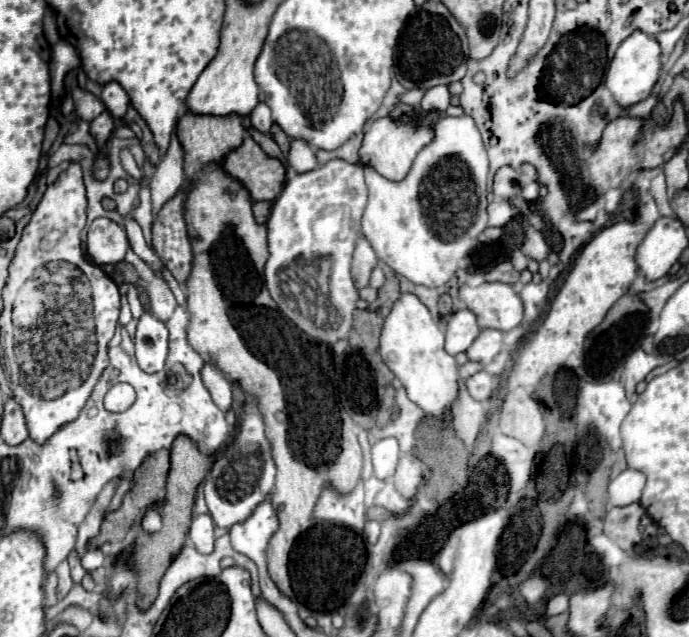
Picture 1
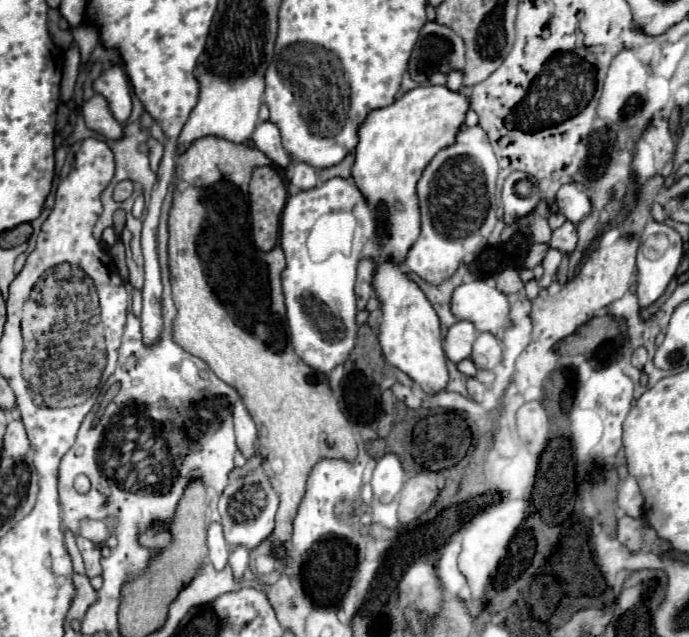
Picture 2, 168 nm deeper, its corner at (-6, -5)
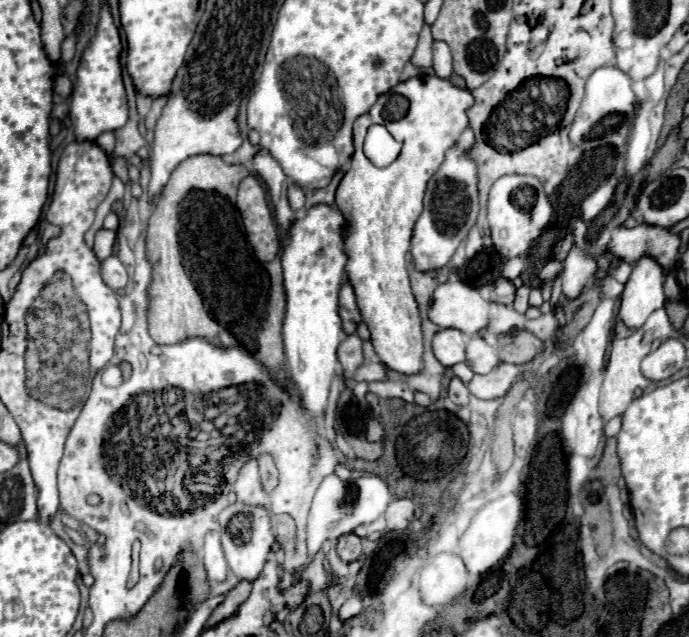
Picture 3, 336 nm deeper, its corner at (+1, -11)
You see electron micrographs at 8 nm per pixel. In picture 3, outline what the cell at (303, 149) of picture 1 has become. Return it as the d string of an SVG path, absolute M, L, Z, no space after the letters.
M292 183L292 187L288 189L288 201L290 201L290 207L292 207L294 211L302 209L302 207L304 207L304 191L302 191L302 187L296 187L296 185Z

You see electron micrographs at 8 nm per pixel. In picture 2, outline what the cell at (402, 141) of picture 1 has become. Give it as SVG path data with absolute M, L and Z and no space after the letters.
M425 85L415 87L407 91L403 97L399 97L395 103L373 109L367 119L359 127L359 143L355 151L355 163L351 169L351 177L355 179L357 189L367 199L369 207L375 211L381 243L377 247L377 269L373 275L373 291L381 305L381 325L379 325L379 343L385 359L407 373L425 393L435 393L447 387L449 371L447 371L447 357L443 353L443 341L441 341L441 329L439 329L439 317L435 309L431 307L425 293L419 289L415 281L409 279L409 275L403 271L403 261L407 257L407 251L417 241L421 231L421 217L419 217L419 201L417 201L417 181L421 179L421 173L429 165L429 161L435 157L437 151L449 147L455 143L455 135L465 123L465 115L469 111L469 97L451 91L445 85Z

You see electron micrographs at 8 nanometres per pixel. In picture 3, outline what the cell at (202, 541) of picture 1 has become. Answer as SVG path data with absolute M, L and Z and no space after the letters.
M216 531L208 533L204 539L204 567L208 571L208 581L224 581L228 573L228 563L220 547L220 535Z

